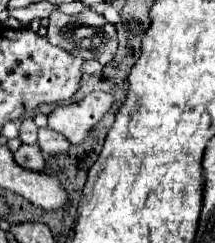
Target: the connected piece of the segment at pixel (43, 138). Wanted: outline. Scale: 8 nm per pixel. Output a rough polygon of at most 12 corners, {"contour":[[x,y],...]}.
{"contour":[[38,128],[38,146],[60,154],[70,142],[50,128]]}

